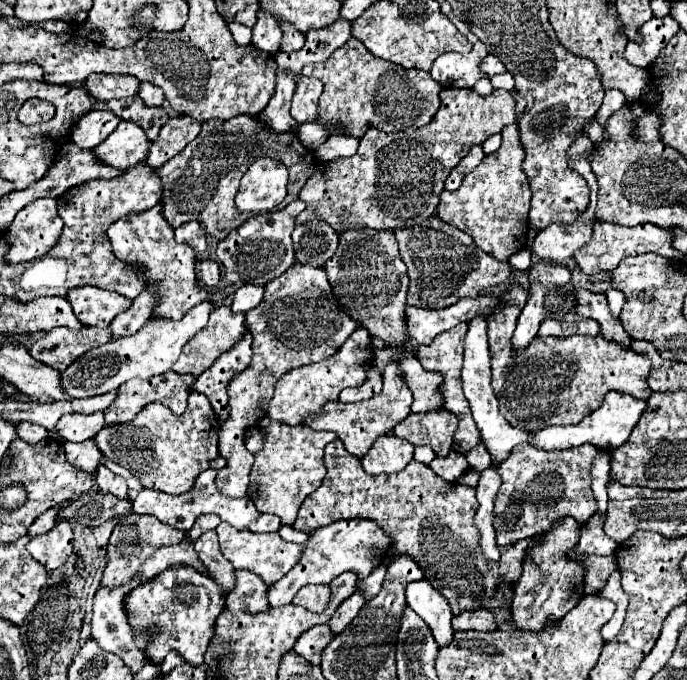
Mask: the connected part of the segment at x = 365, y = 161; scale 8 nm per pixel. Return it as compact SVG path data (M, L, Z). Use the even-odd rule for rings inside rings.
M445 88L441 92L441 108L427 126L391 134L371 128L361 138L355 156L321 162L319 170L299 192L307 208L295 218L295 224L325 220L337 234L345 230L417 226L435 214L443 182L463 154L515 120L515 98L509 90L493 90L481 96L473 88Z

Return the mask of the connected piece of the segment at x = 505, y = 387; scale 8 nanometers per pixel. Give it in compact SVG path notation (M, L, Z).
M511 286L503 296L505 306L497 310L489 322L489 346L491 346L491 386L499 398L499 410L511 426L521 430L543 428L551 424L577 424L591 410L599 408L609 390L631 394L647 400L651 390L647 386L647 374L651 360L645 354L637 354L597 336L571 336L571 338L535 338L527 350L511 354L511 334L515 330L515 318L519 308L527 300L527 292L521 286Z

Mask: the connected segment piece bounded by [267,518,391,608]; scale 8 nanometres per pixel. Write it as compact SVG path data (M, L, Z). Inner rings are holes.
M353 518L353 520L337 520L331 526L323 526L323 530L311 532L311 538L305 546L301 562L297 562L289 574L269 586L269 606L285 606L293 600L293 594L307 584L329 584L341 572L357 572L359 578L365 578L375 566L383 564L383 554L391 544L391 536L373 520Z

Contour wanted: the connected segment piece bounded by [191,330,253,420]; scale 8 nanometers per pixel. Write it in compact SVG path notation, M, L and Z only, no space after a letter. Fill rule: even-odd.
M245 330L239 342L235 342L231 350L221 354L213 362L213 366L205 370L191 386L191 390L201 392L209 398L219 420L227 418L227 382L231 380L231 374L237 374L239 370L243 370L243 366L247 366L247 362L251 362L251 340L251 332Z

